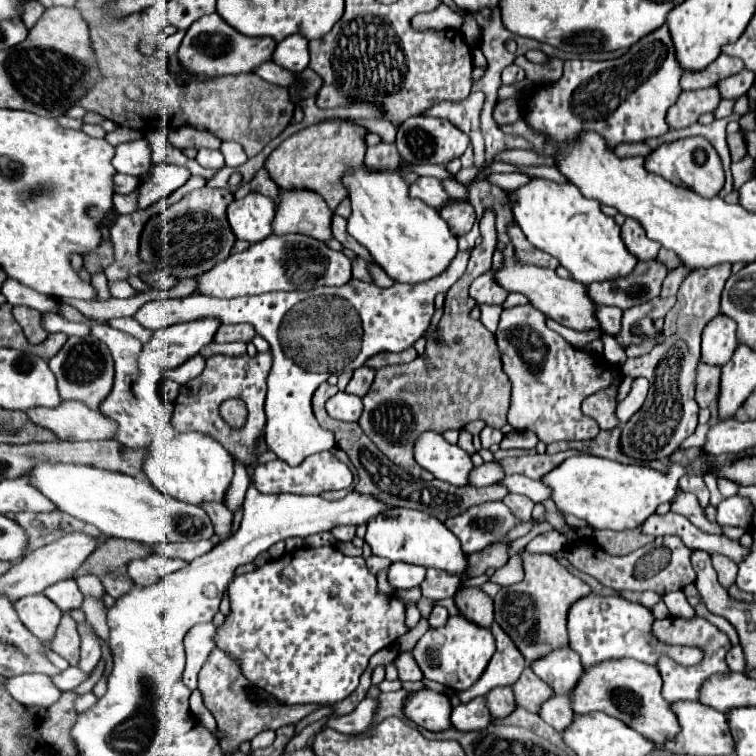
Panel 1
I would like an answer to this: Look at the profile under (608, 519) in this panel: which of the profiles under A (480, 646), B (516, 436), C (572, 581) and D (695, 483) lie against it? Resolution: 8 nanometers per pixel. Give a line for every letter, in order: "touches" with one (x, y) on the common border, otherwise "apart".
A: apart
B: apart
C: apart
D: touches (681, 477)

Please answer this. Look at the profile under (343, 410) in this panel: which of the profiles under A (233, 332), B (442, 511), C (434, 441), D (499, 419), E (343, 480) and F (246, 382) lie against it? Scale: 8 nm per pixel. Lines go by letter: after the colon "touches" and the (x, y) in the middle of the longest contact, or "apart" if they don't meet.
A: apart
B: touches (332, 417)
C: apart
D: touches (362, 410)
E: apart
F: apart

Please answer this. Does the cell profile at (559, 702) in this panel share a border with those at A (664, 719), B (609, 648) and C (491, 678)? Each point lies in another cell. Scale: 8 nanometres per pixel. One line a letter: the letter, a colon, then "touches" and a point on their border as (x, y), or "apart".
A: touches (571, 704)
B: apart
C: apart

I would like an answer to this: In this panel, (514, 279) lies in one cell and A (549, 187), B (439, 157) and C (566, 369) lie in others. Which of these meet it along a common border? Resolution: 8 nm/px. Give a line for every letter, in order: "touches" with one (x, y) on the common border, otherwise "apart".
A: touches (579, 281)
B: apart
C: touches (537, 309)

